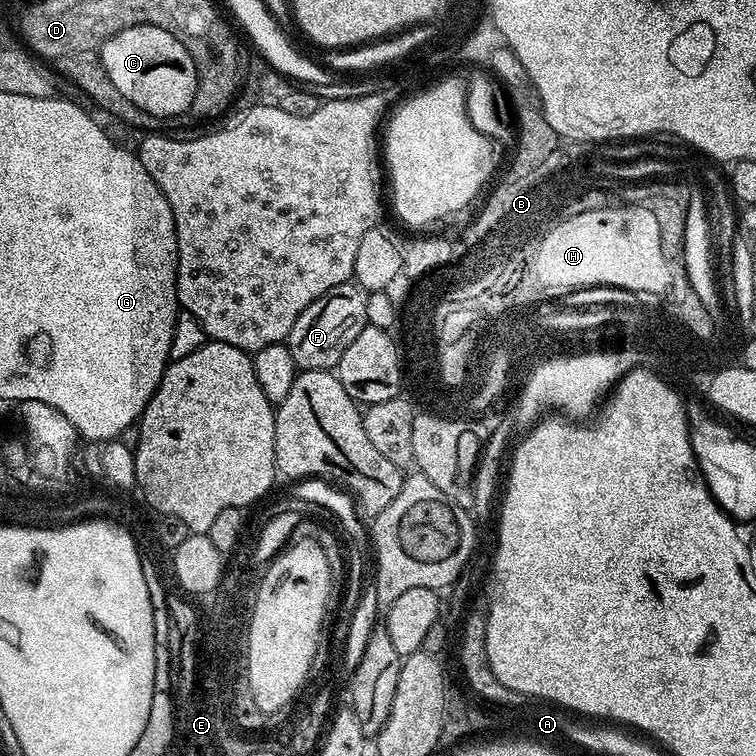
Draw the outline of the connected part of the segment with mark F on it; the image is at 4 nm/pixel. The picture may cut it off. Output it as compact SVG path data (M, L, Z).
M349 282L326 290L326 294L310 302L310 306L298 314L286 341L290 354L294 354L297 369L310 372L335 369L342 354L346 354L346 346L350 346L350 342L354 342L354 338L358 338L368 324L367 301L364 289Z

